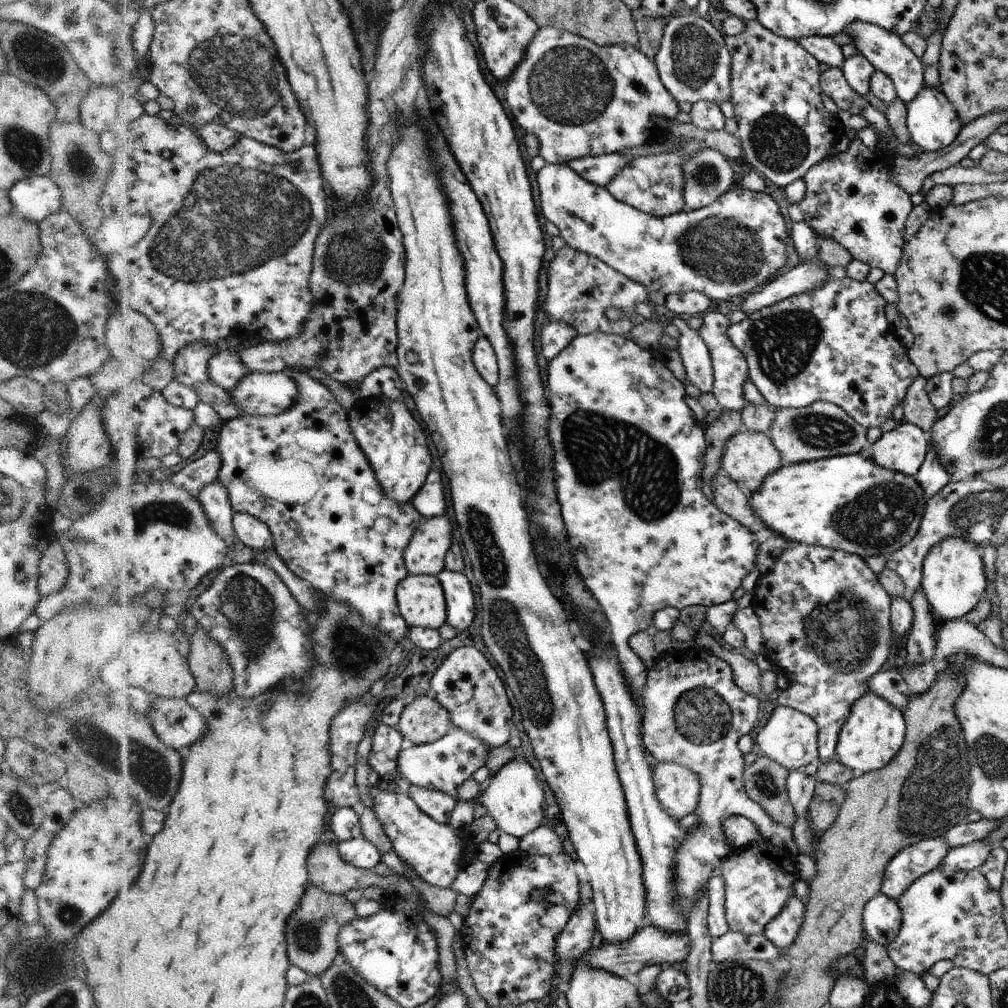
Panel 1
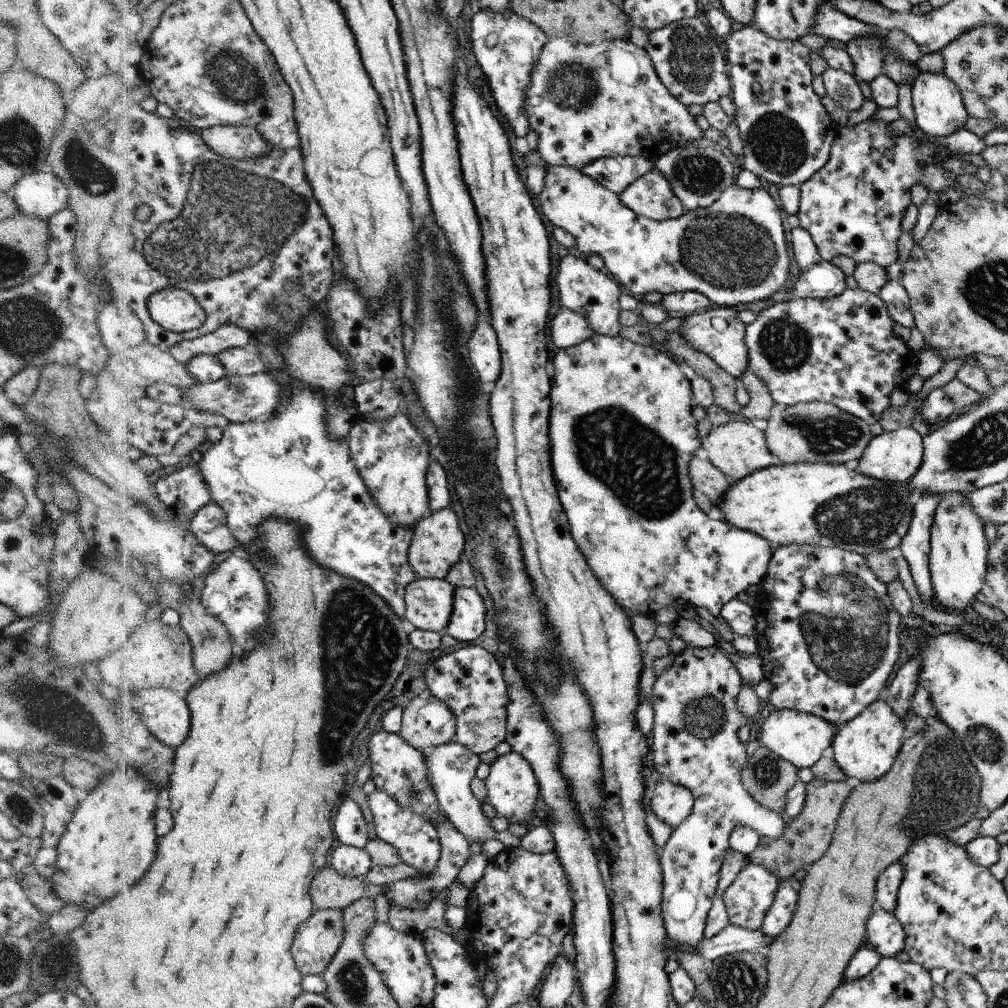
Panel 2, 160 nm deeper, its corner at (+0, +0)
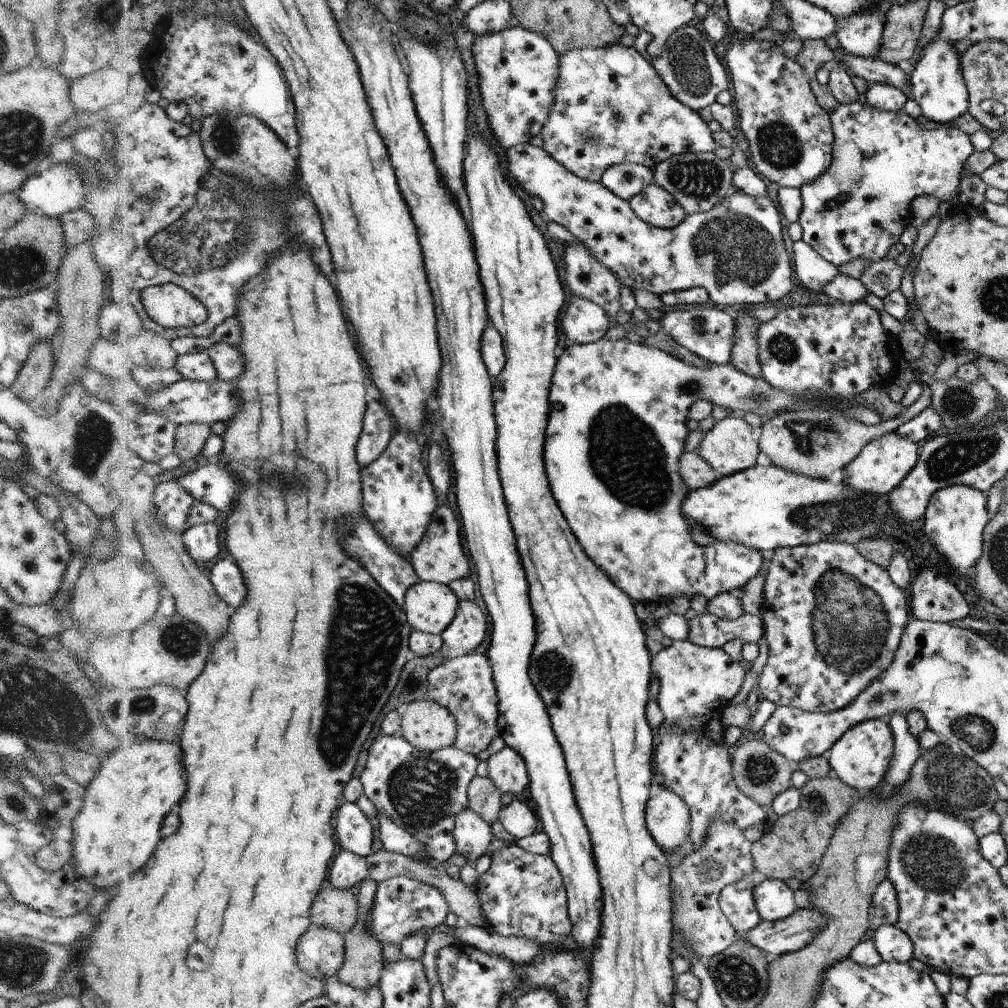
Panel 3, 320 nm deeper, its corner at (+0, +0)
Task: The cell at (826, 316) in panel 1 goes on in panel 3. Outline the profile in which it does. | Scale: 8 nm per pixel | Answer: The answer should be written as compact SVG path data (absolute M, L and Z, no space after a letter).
M864 301L857 303L841 302L833 306L812 305L808 306L808 308L782 308L773 319L759 326L757 341L759 344L759 362L762 364L762 376L777 389L790 391L791 393L800 393L801 395L816 393L817 395L824 394L824 396L832 396L832 398L852 399L856 394L862 394L862 392L873 386L880 387L893 384L900 368L900 362L905 360L903 350L899 346L898 336L886 332L886 330L882 328L882 324L880 324L880 314L878 314L874 308L870 308L868 304L864 304Z

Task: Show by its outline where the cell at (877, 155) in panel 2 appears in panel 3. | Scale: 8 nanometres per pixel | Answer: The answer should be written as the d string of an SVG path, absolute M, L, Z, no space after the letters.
M858 100L836 104L829 112L835 133L831 168L815 181L800 187L803 203L798 223L803 241L837 267L858 257L873 263L886 256L888 248L898 242L906 228L904 214L910 210L910 204L914 204L915 197L932 195L942 204L957 198L960 170L975 150L970 137L960 129L921 129L915 118L904 111L883 111L870 104L862 105Z

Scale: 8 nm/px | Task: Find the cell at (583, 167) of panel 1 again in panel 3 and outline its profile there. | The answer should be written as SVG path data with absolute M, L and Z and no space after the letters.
M636 163L612 165L603 174L601 182L608 190L629 201L654 182L654 170Z

